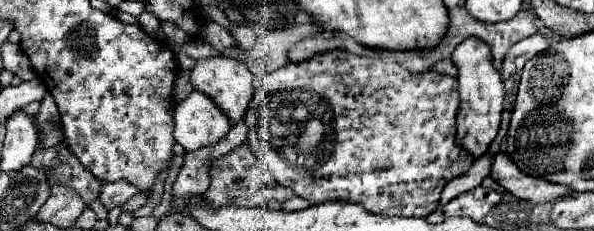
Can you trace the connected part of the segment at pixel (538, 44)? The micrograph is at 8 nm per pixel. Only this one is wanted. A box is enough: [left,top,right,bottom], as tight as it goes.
[501,34,547,78]

